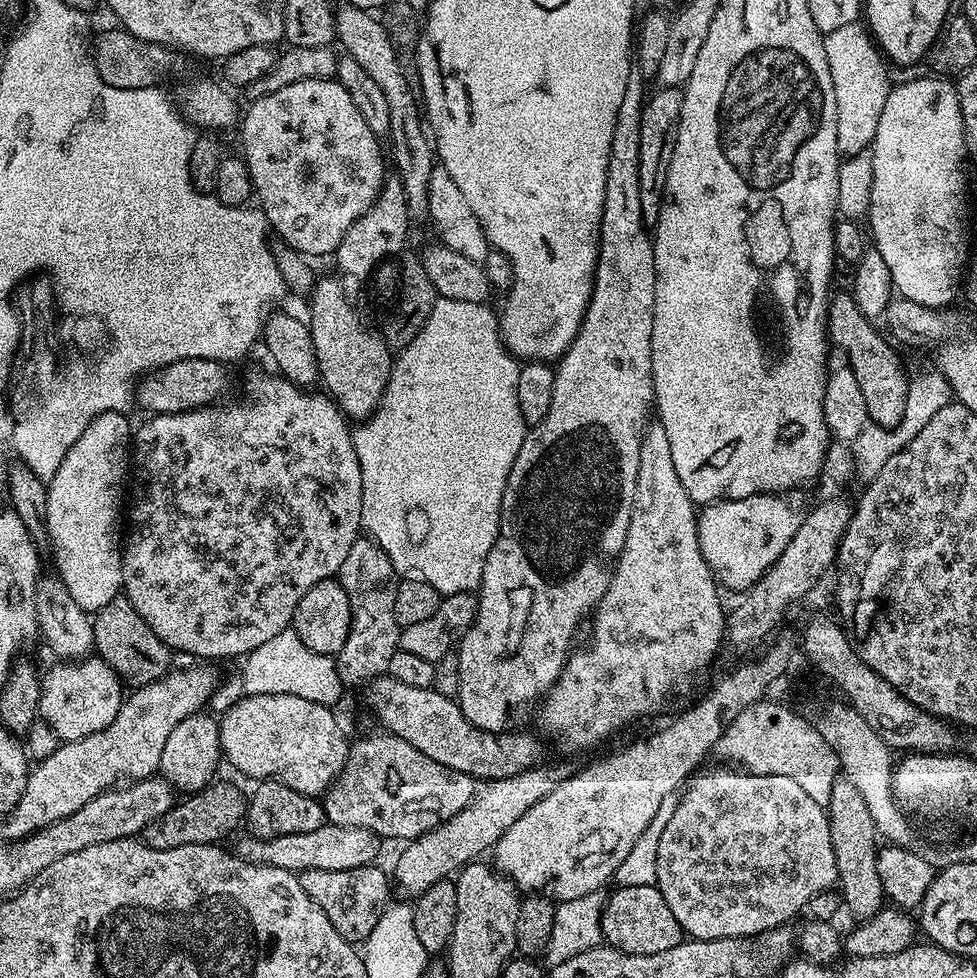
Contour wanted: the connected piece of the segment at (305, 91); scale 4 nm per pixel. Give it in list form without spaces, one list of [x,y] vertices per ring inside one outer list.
[[[334,78],[326,80],[303,80],[302,82],[293,82],[291,86],[282,86],[282,90],[278,90],[274,94],[266,94],[262,98],[251,101],[247,105],[249,108],[242,112],[242,119],[238,124],[240,130],[240,148],[242,158],[248,163],[248,173],[252,179],[255,199],[260,199],[259,207],[264,213],[265,220],[268,221],[271,231],[277,232],[281,236],[283,243],[294,251],[303,254],[305,257],[324,256],[335,253],[339,248],[342,238],[350,230],[350,226],[354,221],[366,214],[366,210],[370,210],[370,206],[380,196],[380,189],[384,187],[386,179],[386,171],[384,172],[384,160],[386,164],[386,152],[380,149],[381,141],[370,130],[370,126],[366,126],[366,118],[362,118],[362,114],[358,111],[358,106],[354,106],[350,94],[346,94],[346,86],[342,86]]]

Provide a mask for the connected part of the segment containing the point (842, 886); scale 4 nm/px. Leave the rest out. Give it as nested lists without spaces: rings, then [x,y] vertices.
[[[838,778],[834,782],[834,790],[830,790],[830,802],[826,811],[830,826],[830,842],[834,846],[834,858],[840,875],[838,891],[842,897],[843,907],[847,911],[848,908],[852,911],[853,921],[869,920],[886,904],[886,897],[882,890],[882,878],[878,878],[878,862],[876,861],[878,833],[874,826],[874,818],[870,816],[870,809],[866,806],[866,801],[862,798],[858,786],[854,786],[854,782],[847,778]]]

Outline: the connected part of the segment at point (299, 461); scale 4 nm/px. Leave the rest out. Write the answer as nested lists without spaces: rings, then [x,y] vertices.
[[[279,374],[271,375],[250,377],[248,400],[241,404],[228,404],[225,408],[205,406],[191,412],[157,412],[149,415],[148,421],[134,432],[134,447],[130,452],[130,507],[126,512],[126,535],[120,553],[122,592],[169,650],[201,656],[204,662],[224,660],[227,656],[244,658],[289,628],[294,610],[298,602],[302,602],[302,594],[306,594],[310,586],[331,580],[339,573],[346,554],[350,554],[350,546],[354,546],[362,532],[362,470],[358,466],[349,421],[327,395],[315,396],[312,390],[292,384]]]

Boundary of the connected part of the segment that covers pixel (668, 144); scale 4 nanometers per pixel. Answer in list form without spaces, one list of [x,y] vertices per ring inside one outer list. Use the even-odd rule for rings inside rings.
[[[660,88],[657,93],[647,99],[642,114],[642,142],[638,146],[638,187],[642,197],[642,218],[645,225],[655,226],[660,217],[664,191],[666,190],[666,174],[670,170],[670,162],[674,154],[674,142],[678,138],[678,122],[682,114],[682,102],[684,94],[680,88]]]

